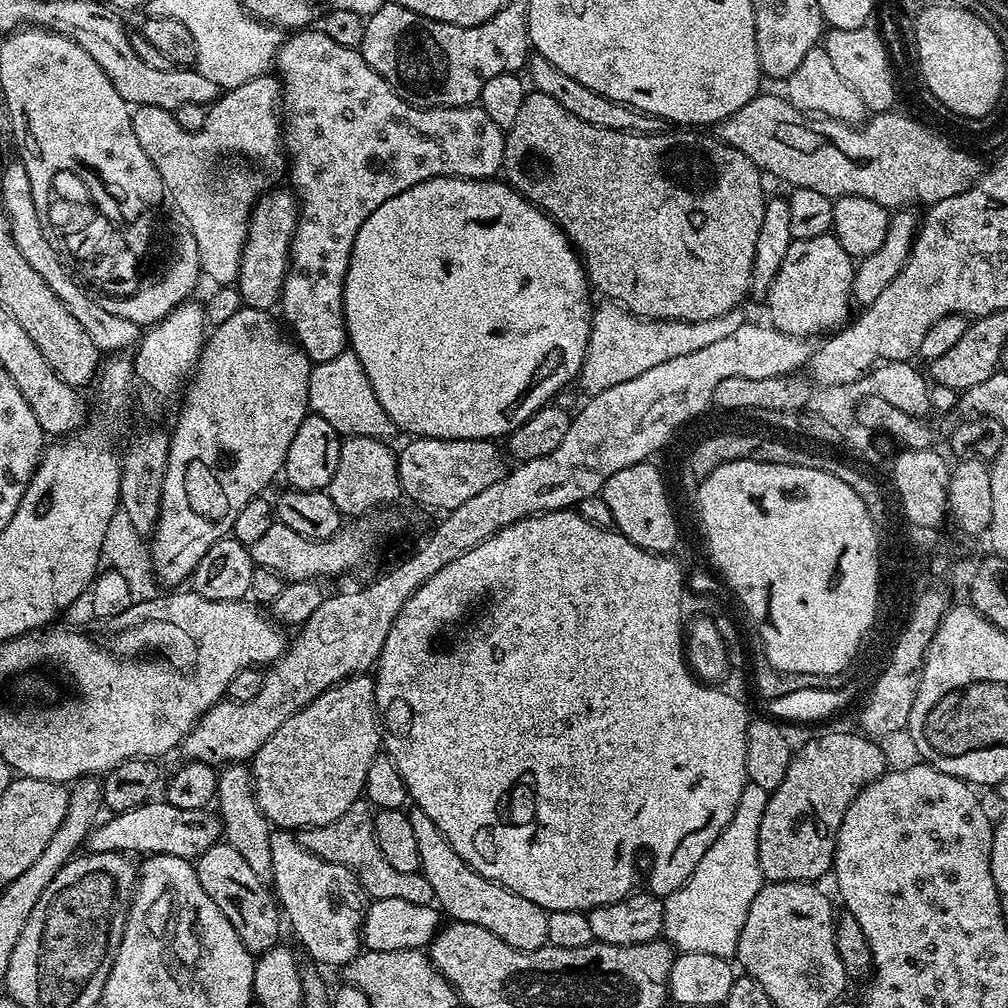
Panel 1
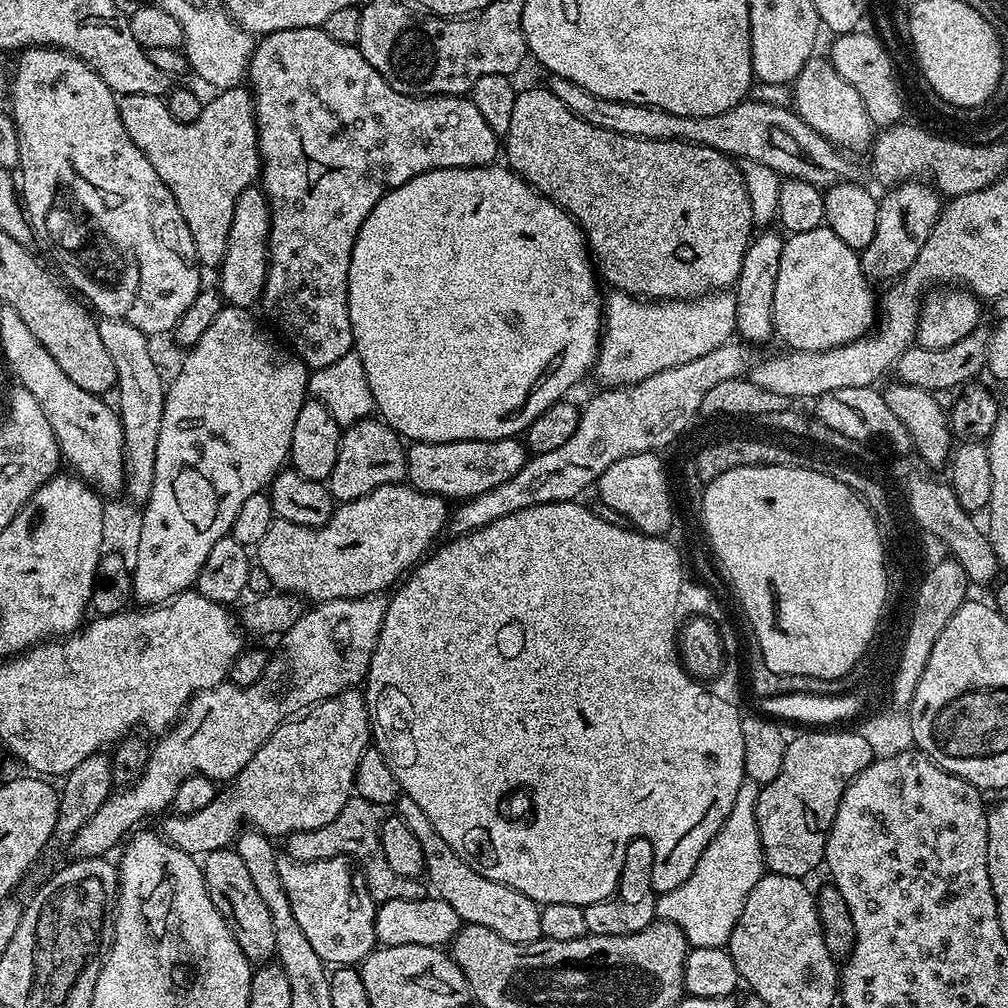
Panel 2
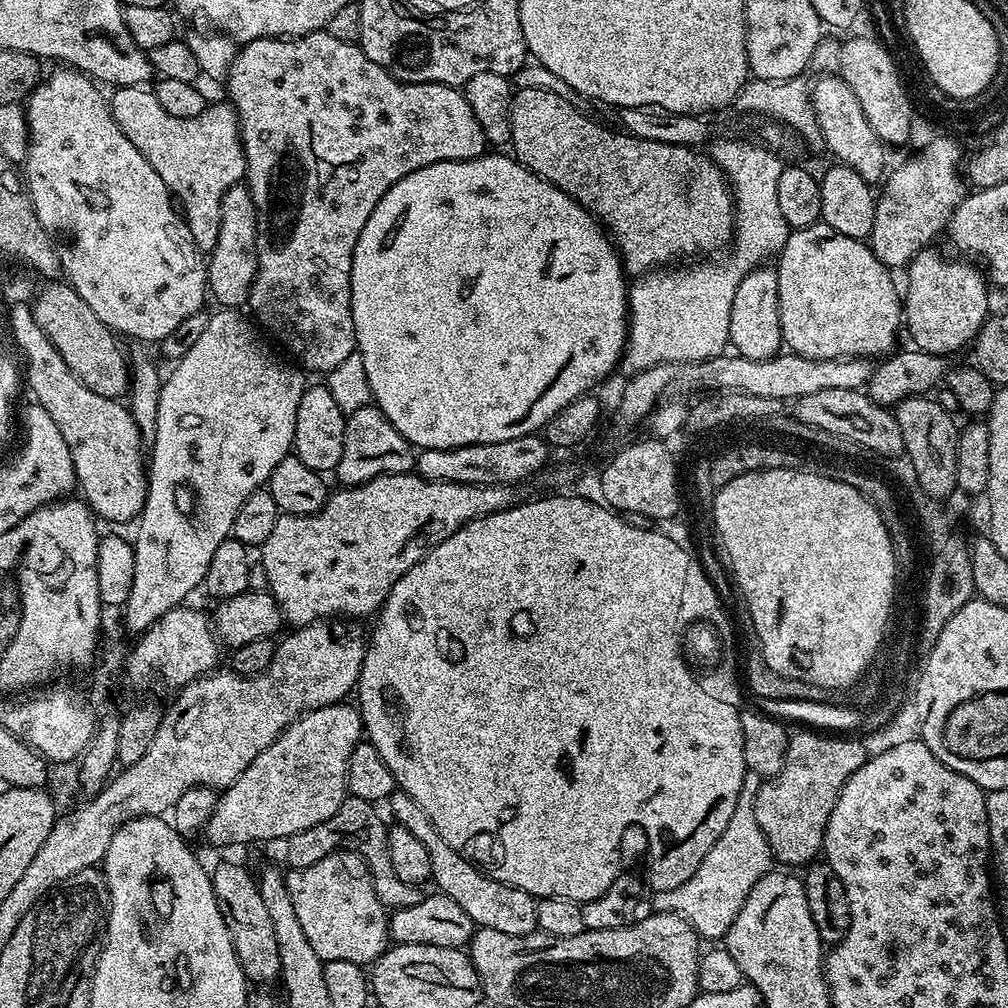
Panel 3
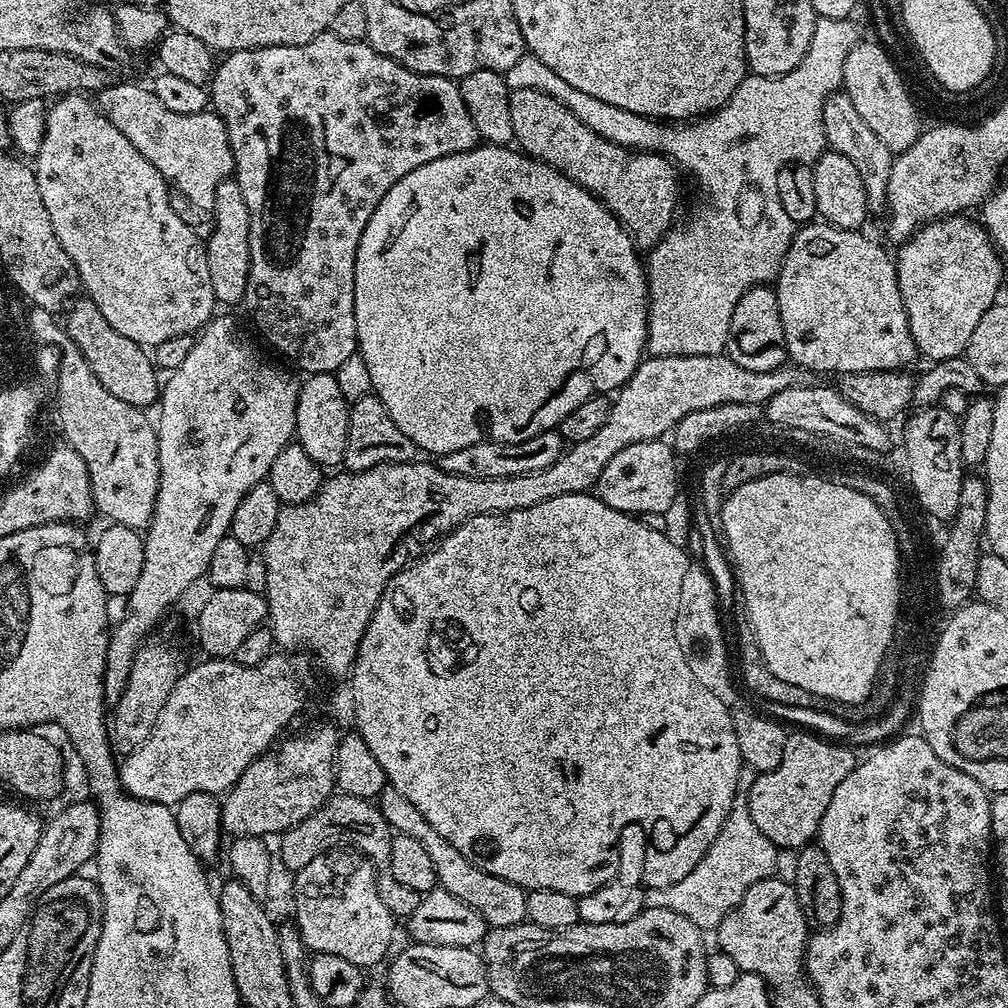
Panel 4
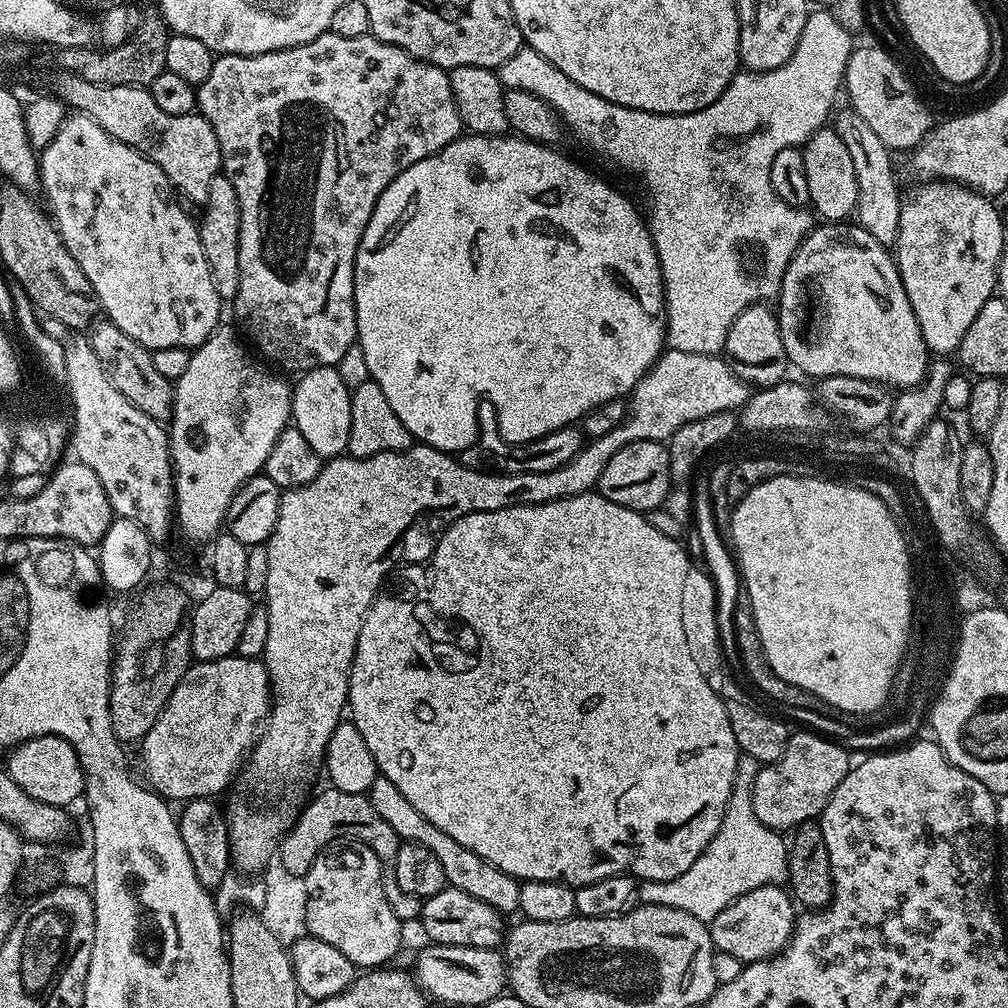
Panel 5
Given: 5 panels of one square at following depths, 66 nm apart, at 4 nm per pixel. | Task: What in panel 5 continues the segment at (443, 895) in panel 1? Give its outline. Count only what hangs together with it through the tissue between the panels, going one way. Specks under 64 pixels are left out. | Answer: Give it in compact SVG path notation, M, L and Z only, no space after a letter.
M377 775L366 795L370 806L374 806L375 812L393 828L394 834L398 834L401 841L426 846L426 850L430 850L430 854L434 854L434 858L442 862L442 870L446 870L446 878L451 887L470 894L470 898L478 898L478 902L486 902L495 912L501 914L509 914L508 912L512 911L515 913L519 909L521 881L490 866L490 862L478 858L474 850L466 850L466 846L454 842L450 834L442 834L442 830L438 830L434 822L426 822L426 818L422 818L422 814L418 814L418 810L414 810L414 806L406 802L402 790L398 790L398 786L390 782L390 778Z

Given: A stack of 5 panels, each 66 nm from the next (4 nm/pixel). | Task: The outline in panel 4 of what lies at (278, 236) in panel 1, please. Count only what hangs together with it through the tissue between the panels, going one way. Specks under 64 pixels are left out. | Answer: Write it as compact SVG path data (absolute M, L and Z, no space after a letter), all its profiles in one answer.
M235 179L218 182L210 219L212 233L206 236L206 262L210 266L210 286L214 286L217 305L239 305L246 294L250 270L250 210L246 206L246 198L242 198L242 190L238 190Z

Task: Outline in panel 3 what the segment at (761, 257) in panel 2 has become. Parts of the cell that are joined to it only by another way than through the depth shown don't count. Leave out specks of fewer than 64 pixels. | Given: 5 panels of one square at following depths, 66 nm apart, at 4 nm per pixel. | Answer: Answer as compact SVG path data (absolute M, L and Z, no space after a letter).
M761 266L750 270L750 274L746 274L742 282L738 282L738 290L734 290L734 302L730 306L730 326L726 333L727 343L736 347L733 349L737 356L765 360L781 351L783 339L776 269Z

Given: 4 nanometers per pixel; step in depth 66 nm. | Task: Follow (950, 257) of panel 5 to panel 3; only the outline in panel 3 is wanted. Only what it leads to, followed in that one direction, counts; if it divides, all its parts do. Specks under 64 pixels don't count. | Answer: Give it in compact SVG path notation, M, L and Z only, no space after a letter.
M932 246L921 249L906 265L908 292L906 288L902 296L902 320L919 351L948 358L951 352L967 344L969 347L988 319L990 284L979 267L976 269L964 260L951 260L934 249Z

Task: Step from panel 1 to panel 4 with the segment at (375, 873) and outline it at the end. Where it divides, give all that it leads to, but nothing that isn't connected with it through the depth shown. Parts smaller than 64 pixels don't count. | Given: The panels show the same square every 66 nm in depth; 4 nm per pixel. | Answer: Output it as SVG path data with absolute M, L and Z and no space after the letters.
M336 794L332 799L327 800L313 816L306 818L298 826L294 826L289 832L279 837L280 858L278 854L278 860L289 868L289 873L295 874L302 871L309 862L314 862L318 854L329 851L333 842L357 840L361 844L357 845L366 850L368 861L376 868L376 879L380 881L382 902L386 902L393 916L407 918L414 914L414 910L418 910L421 893L409 890L394 879L394 873L390 867L390 846L393 835L391 826L386 822L386 818L382 818L379 807L373 801Z

